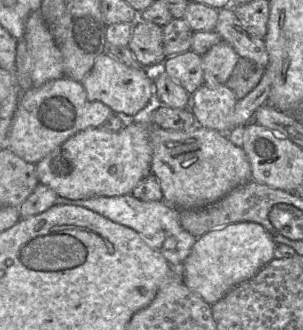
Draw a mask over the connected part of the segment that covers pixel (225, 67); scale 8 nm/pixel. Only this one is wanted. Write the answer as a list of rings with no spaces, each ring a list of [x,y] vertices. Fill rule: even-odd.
[[[225,41],[210,48],[202,55],[204,83],[209,87],[225,85],[240,56]]]

